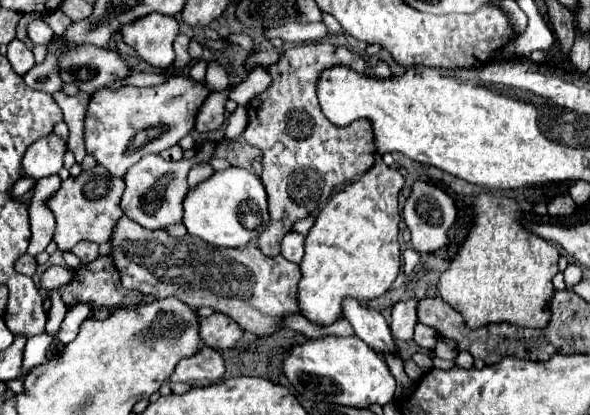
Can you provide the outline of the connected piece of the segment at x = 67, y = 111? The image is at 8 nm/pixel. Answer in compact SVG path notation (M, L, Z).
M57 92L53 94L53 98L59 102L63 110L63 122L69 128L67 146L75 154L75 160L81 164L87 154L85 142L83 142L83 120L85 120L85 110L91 96L87 92L79 92L77 96L67 96L63 92Z

